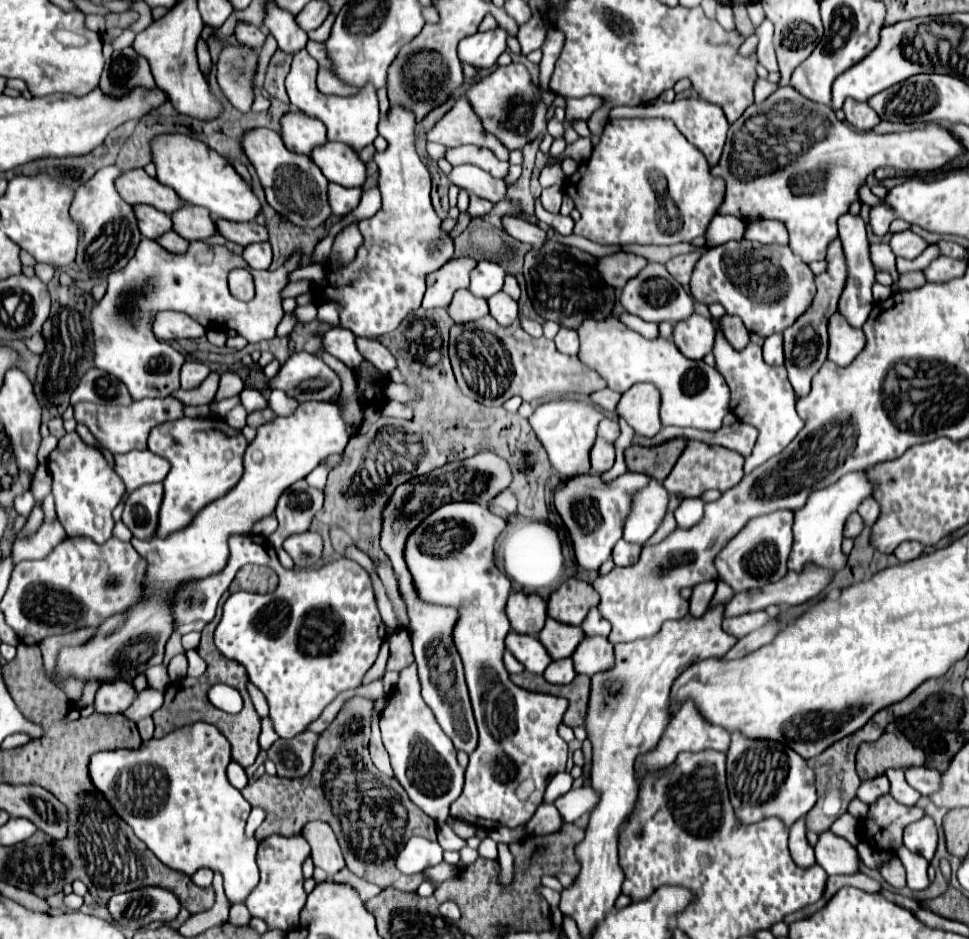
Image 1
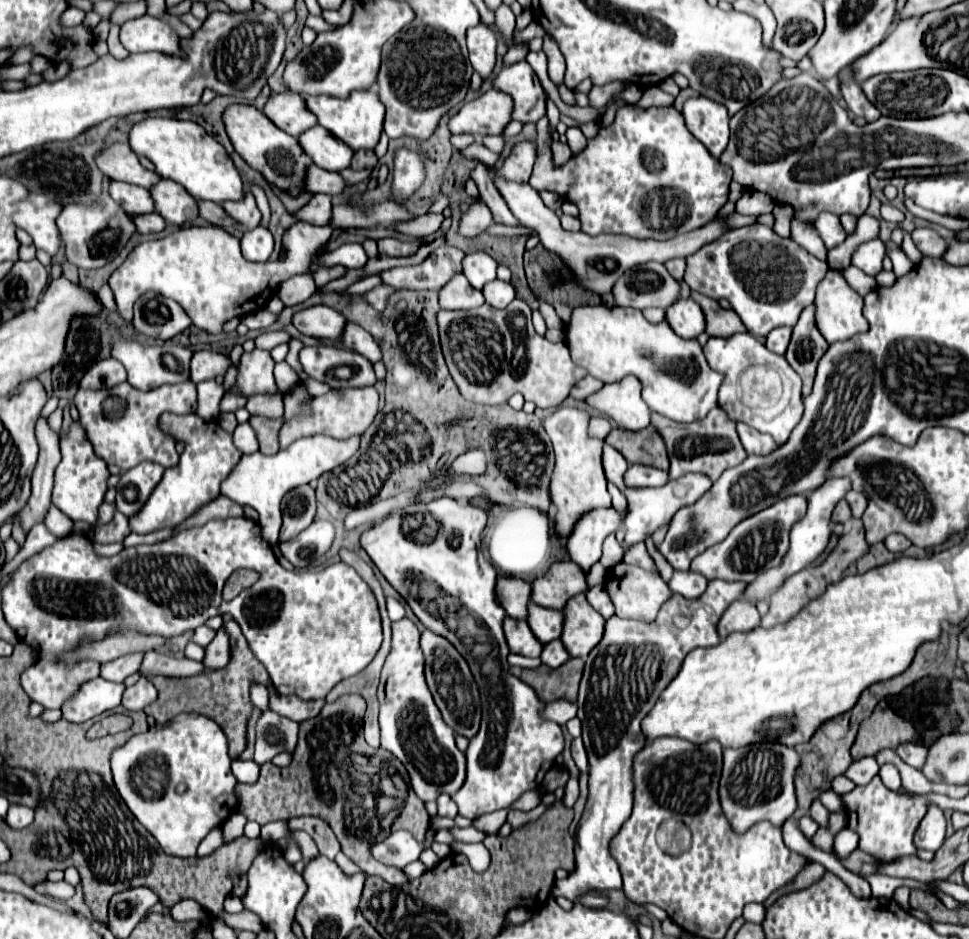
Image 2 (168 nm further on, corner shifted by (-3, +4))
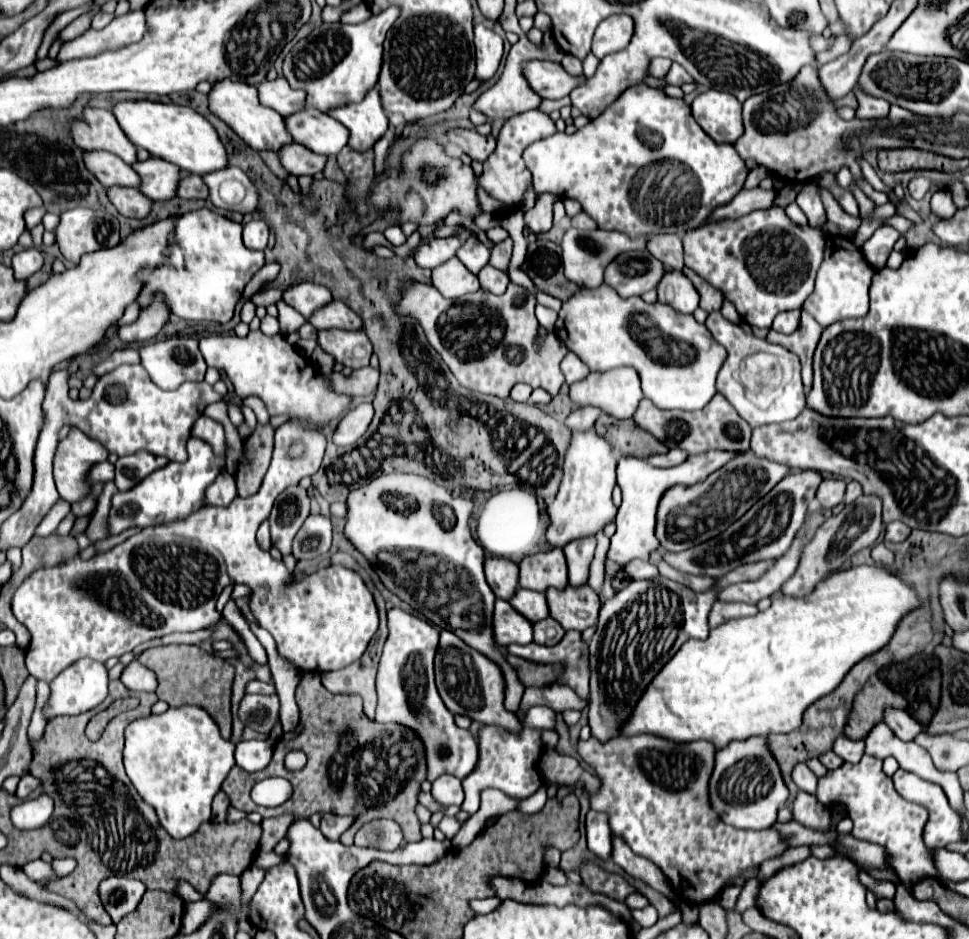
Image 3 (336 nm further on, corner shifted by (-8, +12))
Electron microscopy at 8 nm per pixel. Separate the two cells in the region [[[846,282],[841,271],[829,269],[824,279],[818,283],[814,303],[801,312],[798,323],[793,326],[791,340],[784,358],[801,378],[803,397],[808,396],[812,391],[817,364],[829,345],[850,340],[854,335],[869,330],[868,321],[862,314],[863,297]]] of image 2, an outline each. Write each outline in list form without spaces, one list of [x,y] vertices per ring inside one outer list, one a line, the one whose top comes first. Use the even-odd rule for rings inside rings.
[[[829,269],[828,273],[824,275],[824,279],[818,283],[814,299],[815,321],[818,325],[818,330],[820,330],[828,345],[850,340],[854,335],[862,334],[869,330],[868,321],[862,314],[863,297],[846,282],[841,275],[841,271]]]
[[[812,303],[801,312],[798,323],[793,326],[791,340],[784,354],[790,367],[801,378],[803,397],[808,396],[812,391],[817,364],[829,347],[828,342],[818,330],[815,318],[816,309]]]

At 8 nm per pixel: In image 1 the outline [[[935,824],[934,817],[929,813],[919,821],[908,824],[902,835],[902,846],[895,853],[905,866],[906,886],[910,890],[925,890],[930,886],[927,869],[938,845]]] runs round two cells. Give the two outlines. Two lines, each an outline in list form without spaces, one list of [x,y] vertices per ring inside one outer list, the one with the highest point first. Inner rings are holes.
[[[927,813],[919,821],[908,824],[902,835],[902,845],[913,853],[921,854],[930,861],[937,848],[938,833],[934,817]]]
[[[904,845],[898,848],[895,855],[897,855],[897,858],[899,858],[903,866],[905,866],[907,888],[913,891],[920,891],[930,886],[931,882],[927,876],[930,861],[926,860],[921,854],[911,852],[911,850],[908,850]]]

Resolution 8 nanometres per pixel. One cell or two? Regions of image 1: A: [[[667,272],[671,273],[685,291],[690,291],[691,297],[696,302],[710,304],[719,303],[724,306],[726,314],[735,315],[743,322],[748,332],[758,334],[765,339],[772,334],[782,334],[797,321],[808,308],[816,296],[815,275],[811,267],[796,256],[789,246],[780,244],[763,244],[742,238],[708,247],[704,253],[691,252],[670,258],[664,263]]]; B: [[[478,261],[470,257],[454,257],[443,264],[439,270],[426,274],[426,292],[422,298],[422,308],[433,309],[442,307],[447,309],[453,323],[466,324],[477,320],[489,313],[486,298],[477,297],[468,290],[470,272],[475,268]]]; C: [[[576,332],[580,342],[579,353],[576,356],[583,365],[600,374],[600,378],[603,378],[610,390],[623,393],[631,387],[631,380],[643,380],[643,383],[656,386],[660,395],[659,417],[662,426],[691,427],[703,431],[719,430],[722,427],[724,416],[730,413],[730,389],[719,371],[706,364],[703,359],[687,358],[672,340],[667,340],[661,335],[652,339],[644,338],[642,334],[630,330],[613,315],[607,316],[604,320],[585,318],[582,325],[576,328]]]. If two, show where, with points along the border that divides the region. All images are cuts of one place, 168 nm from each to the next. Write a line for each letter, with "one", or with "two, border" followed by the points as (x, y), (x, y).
A: two, border (701, 253), (691, 270), (688, 284), (689, 289)
B: two, border (467, 289), (460, 288), (452, 296), (446, 308)
C: one

